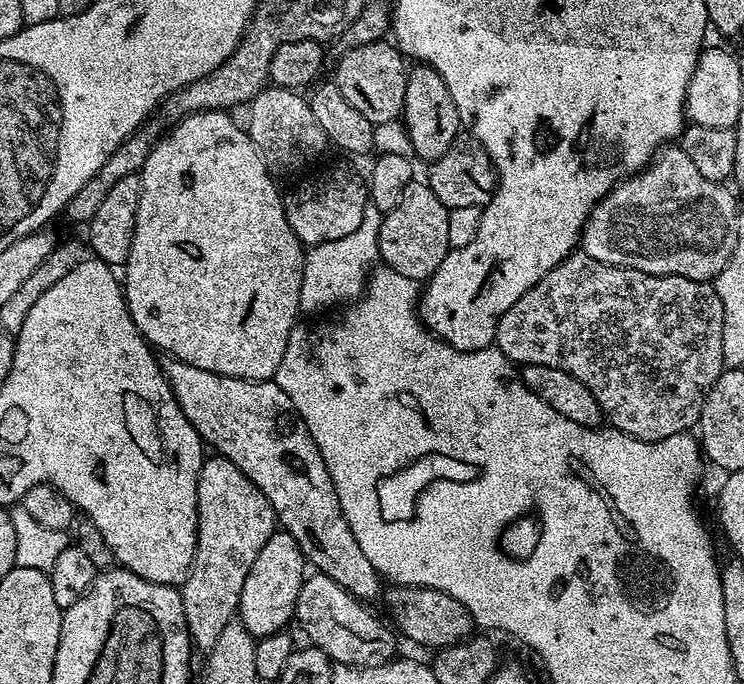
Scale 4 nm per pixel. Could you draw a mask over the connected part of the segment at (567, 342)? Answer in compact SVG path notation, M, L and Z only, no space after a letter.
M576 250L558 266L554 266L554 270L545 274L535 286L526 290L526 294L522 294L522 298L518 298L518 302L514 302L514 306L510 306L510 310L506 310L502 314L496 327L494 344L499 348L501 354L517 365L537 364L538 366L554 367L555 370L562 370L566 374L573 375L578 382L590 390L590 394L597 400L598 406L603 412L603 419L615 431L622 432L625 436L633 436L636 440L661 440L670 438L670 434L688 432L697 427L700 411L708 396L708 391L714 386L714 382L719 378L721 372L725 371L722 358L723 317L722 304L711 283L681 276L655 276L646 274L637 268L610 266L606 262L598 262L594 258L590 258L582 250Z

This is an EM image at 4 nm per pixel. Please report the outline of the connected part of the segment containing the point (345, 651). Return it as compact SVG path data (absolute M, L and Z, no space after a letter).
M312 574L300 588L294 620L297 625L300 623L301 630L312 639L309 641L323 650L329 660L337 665L351 664L357 668L369 668L387 664L397 655L397 637L387 623L384 625L374 613L364 608L367 607L345 588L338 586L338 582L328 576Z

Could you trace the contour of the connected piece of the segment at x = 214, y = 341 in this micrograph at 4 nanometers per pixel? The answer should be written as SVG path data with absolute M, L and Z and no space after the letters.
M224 110L196 112L192 116L185 116L183 120L175 121L168 136L162 137L161 140L159 137L153 143L150 154L138 173L140 197L134 238L128 263L122 268L124 300L128 304L128 313L134 326L153 349L161 348L161 353L173 356L175 360L198 366L202 370L210 370L214 374L233 376L239 380L271 380L278 370L278 362L282 362L282 354L286 354L286 342L292 329L298 324L296 316L298 317L299 309L300 273L303 270L305 249L294 230L290 230L290 224L286 222L282 192L276 189L277 181L262 162L247 131L241 125L239 128L228 116L231 115Z

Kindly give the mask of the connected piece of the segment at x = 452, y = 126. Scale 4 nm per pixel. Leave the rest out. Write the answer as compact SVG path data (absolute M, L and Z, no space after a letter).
M420 62L407 69L408 81L404 95L402 123L412 143L412 151L417 161L431 162L442 158L446 150L458 139L461 131L460 115L454 106L454 98L450 98L450 90L446 90L446 82L427 64Z

